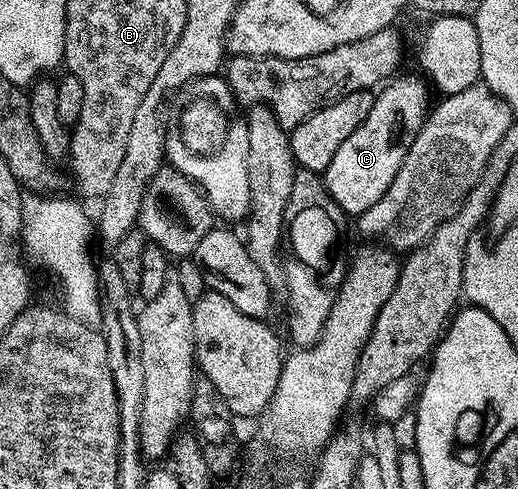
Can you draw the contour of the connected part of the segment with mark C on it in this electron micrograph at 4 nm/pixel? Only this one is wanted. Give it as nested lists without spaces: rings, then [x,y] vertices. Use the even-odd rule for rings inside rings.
[[[402,76],[387,80],[377,90],[368,119],[364,119],[348,139],[344,139],[340,151],[336,151],[332,163],[328,163],[326,168],[326,191],[347,215],[368,211],[368,207],[375,205],[384,191],[392,187],[392,179],[396,179],[396,171],[400,171],[400,163],[404,163],[408,147],[416,143],[416,135],[420,135],[420,127],[426,122],[427,82],[421,76]]]

